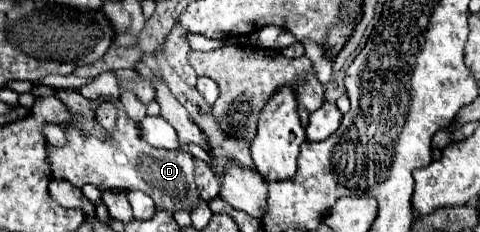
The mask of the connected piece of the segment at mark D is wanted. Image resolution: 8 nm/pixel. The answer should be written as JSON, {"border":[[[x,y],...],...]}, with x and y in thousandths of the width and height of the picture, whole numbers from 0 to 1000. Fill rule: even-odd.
{"border":[[[127,392],[123,427],[148,470],[148,487],[156,487],[156,539],[135,565],[140,634],[119,642],[102,625],[98,642],[115,772],[135,772],[160,815],[169,815],[173,797],[198,797],[210,823],[298,823],[323,866],[327,909],[344,909],[356,927],[369,909],[398,918],[415,884],[415,823],[402,763],[406,694],[398,659],[377,642],[323,642],[306,625],[306,608],[294,599],[290,539],[256,487],[256,453],[248,427],[206,418],[198,435],[185,435],[156,392]],[[210,435],[235,435],[248,478],[240,573],[223,573],[194,522],[194,470]]]}

